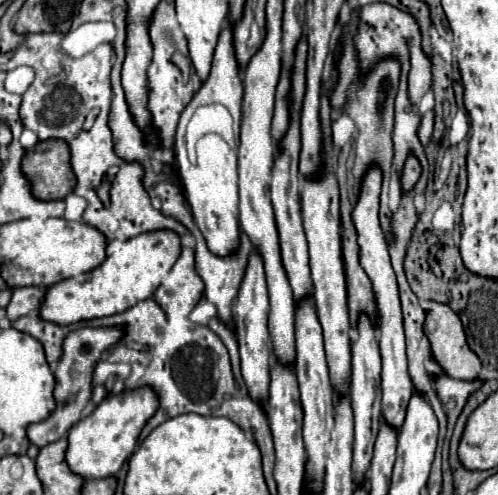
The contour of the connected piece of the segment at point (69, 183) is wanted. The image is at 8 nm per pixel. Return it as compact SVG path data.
M46 139L28 149L22 169L38 199L64 199L74 191L76 177L70 157L68 143L62 139Z

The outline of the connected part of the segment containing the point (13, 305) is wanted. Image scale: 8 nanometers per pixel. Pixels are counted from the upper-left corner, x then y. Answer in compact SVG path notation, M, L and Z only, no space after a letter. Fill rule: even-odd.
M18 287L12 293L10 305L6 307L8 319L14 321L14 319L24 317L24 315L28 315L32 311L38 311L40 305L44 303L44 295L46 295L44 287Z

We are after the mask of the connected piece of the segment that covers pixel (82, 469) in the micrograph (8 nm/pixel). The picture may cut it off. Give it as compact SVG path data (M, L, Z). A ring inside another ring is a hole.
M138 387L132 391L122 391L118 395L108 395L92 415L78 421L68 433L68 451L66 461L70 469L84 479L88 477L108 477L116 475L128 455L136 449L138 437L148 423L148 419L156 413L156 391L152 387Z

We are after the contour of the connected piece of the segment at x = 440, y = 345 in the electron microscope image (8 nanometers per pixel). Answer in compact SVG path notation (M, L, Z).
M434 305L436 329L428 335L432 355L452 379L474 381L480 375L482 363L468 347L460 317L448 305Z

